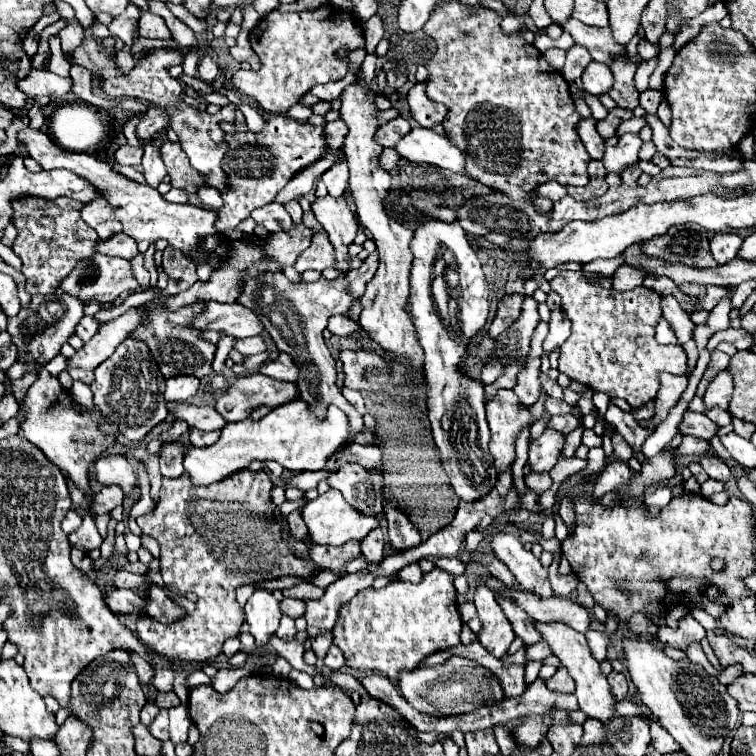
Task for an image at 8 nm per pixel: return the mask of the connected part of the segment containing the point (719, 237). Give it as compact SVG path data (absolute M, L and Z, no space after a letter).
M716 233L710 239L710 251L712 251L714 259L722 265L738 255L742 243L744 243L744 239L736 233Z

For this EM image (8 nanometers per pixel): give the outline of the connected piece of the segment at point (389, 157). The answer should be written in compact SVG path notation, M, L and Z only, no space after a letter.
M384 149L382 151L382 169L392 171L394 167L398 167L398 161L400 161L400 155L394 149Z

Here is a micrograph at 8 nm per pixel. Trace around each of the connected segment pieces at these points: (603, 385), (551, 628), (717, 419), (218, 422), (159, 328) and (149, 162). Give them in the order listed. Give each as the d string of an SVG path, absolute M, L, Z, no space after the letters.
M562 271L550 281L552 291L556 291L562 297L562 311L568 315L572 323L572 333L568 341L560 347L560 365L558 371L568 375L570 379L576 379L578 383L602 391L610 397L626 399L634 409L642 407L650 399L656 397L660 389L660 373L672 373L672 375L684 375L688 369L686 353L680 345L660 345L654 339L654 329L660 321L660 295L644 285L632 289L632 291L616 291L606 289L594 281L588 281L581 271Z
M540 623L538 629L542 631L542 637L550 643L552 647L552 653L560 659L562 667L568 669L570 677L576 681L576 699L580 703L580 711L584 711L588 717L600 721L602 725L608 725L612 719L614 719L614 713L616 713L616 705L618 701L614 699L612 691L610 691L610 683L606 679L606 675L600 671L600 665L598 661L594 659L590 647L588 647L588 641L582 633L570 629L568 625L564 623Z
M714 409L714 411L706 411L708 419L714 421L718 427L724 427L724 425L730 425L732 421L732 415L728 411L722 411L722 409Z
M166 401L166 409L176 419L184 419L190 427L196 427L202 431L214 431L214 429L222 429L226 425L222 415L218 415L218 411L210 405L198 407L198 405L188 405L188 403Z
M180 309L176 313L168 313L168 311L154 311L146 317L146 321L136 327L132 331L134 337L142 339L148 343L160 371L164 377L174 377L174 375L194 375L194 377L204 377L212 371L212 359L214 359L214 351L216 345L202 341L196 329L190 327L190 319L196 315L198 311L194 309Z
M146 145L144 149L144 157L142 157L142 167L144 167L144 179L146 179L146 185L150 187L158 187L166 175L166 169L164 169L164 163L160 159L160 151L154 147L154 145Z

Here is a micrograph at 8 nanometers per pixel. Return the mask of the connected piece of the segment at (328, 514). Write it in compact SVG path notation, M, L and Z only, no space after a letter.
M330 489L328 493L318 495L314 501L308 501L306 507L302 509L302 517L312 535L312 543L316 545L344 545L352 539L360 541L362 537L366 537L372 529L380 525L376 515L362 515L360 511L350 507L346 499L338 493L338 489Z

